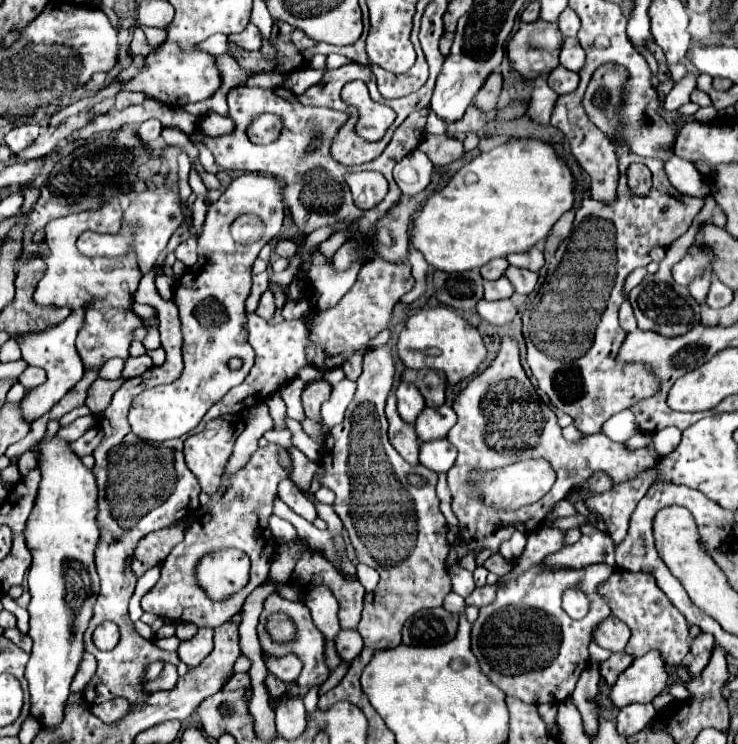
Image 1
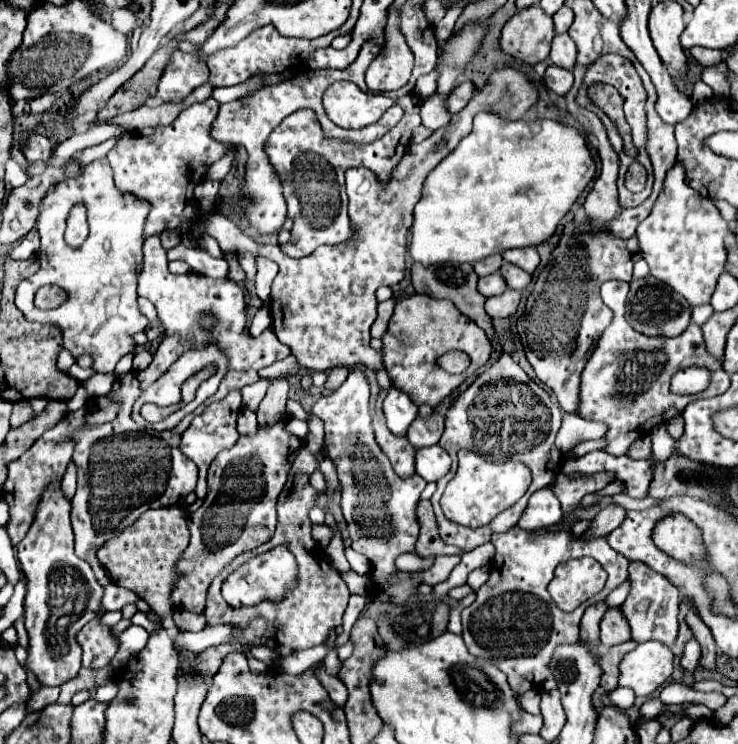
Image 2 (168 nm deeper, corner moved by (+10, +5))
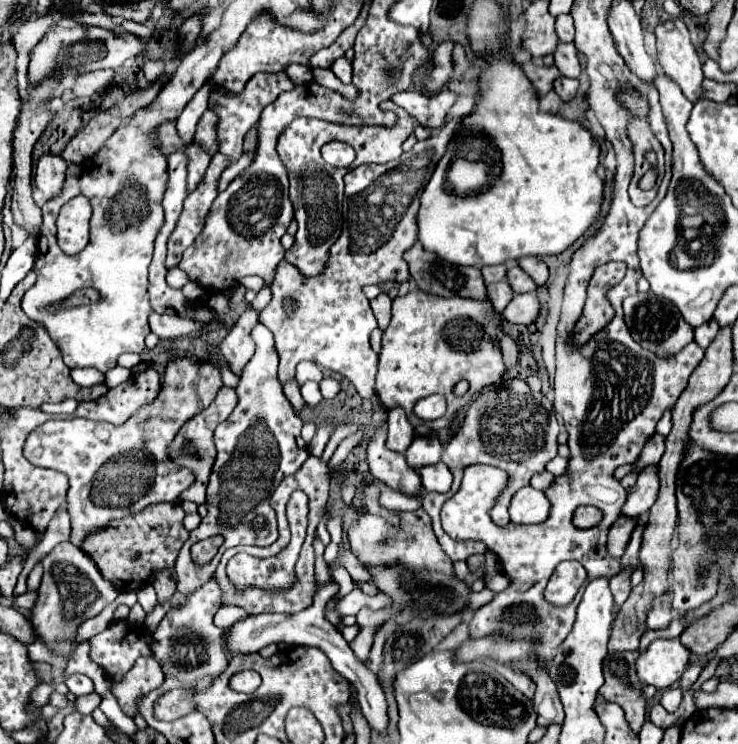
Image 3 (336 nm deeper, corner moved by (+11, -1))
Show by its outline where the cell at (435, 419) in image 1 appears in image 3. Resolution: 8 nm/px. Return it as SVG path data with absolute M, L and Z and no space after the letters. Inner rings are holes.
M435 433L417 435L413 439L413 443L409 445L409 449L405 451L405 457L411 467L419 469L423 465L433 465L433 463L441 461L441 451L443 451L443 445Z

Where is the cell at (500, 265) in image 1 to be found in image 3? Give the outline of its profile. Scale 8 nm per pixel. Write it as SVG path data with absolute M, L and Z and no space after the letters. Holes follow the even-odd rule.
M505 265L483 267L481 271L483 271L483 279L485 279L485 283L487 283L487 285L489 285L489 283L495 283L495 281L501 281L501 279L505 279L505 275L507 275L507 269L505 269Z

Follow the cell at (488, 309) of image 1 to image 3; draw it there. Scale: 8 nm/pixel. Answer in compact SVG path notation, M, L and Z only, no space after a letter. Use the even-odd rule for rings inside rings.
M525 293L525 295L515 295L511 303L501 311L501 317L509 323L521 323L529 325L539 313L539 299L537 293Z

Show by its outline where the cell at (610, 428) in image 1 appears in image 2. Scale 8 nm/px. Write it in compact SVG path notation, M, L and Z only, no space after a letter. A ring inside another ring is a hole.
M564 413L562 429L560 429L558 437L556 437L556 447L558 447L558 451L562 451L566 455L576 443L582 443L586 439L602 439L604 433L606 433L604 423L584 421L578 415Z

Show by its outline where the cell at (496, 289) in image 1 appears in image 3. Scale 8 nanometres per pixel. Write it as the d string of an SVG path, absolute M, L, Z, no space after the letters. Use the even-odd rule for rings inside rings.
M499 281L499 283L487 285L487 297L497 311L503 311L505 305L513 299L513 291L511 291L507 281Z

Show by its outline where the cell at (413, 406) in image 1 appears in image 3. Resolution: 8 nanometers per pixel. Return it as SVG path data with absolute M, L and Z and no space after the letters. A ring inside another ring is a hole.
M395 407L393 411L387 413L389 415L389 431L387 431L387 447L391 451L397 451L397 453L405 453L407 447L411 445L413 437L415 437L415 431L413 431L413 425L409 423L407 419L407 413L401 409L401 407Z

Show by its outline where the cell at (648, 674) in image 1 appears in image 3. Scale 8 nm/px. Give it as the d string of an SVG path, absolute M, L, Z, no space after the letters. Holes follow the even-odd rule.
M657 639L637 657L637 677L643 685L667 689L681 679L689 655L689 649L685 649L679 639Z

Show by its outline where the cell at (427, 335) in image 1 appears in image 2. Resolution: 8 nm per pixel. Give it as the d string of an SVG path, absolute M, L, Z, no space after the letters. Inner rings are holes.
M418 293L396 303L388 329L382 335L384 369L388 371L392 385L408 393L416 405L428 403L430 407L438 407L452 391L456 391L468 377L476 375L478 369L490 361L490 353L492 345L484 329L470 321L470 317L460 313L446 299L432 299ZM454 349L466 351L472 357L472 367L468 367L470 375L466 375L466 371L462 375L452 375L438 365L438 357Z

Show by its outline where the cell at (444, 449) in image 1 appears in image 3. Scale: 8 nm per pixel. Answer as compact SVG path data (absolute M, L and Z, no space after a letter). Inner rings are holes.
M435 463L435 465L425 465L419 469L419 475L421 475L421 483L427 491L439 491L439 493L445 493L451 489L451 481L453 481L453 475L449 471L449 467L445 463Z

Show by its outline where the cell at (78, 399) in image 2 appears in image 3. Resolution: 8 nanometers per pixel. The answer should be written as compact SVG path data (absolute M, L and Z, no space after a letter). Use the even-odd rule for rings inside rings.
M71 369L71 377L81 387L93 387L105 379L105 375L97 369Z

